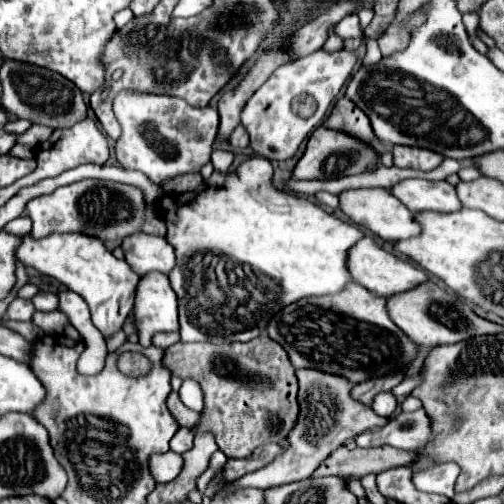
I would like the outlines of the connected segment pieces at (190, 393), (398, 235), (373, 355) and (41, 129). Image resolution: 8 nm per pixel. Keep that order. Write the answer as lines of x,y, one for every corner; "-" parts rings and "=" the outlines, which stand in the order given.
186,379
180,387
180,399
182,403
192,409
192,411
202,411
202,405
204,405
204,395
202,395
202,389
198,389
198,383
196,381
190,381
=
346,189
338,193
338,201
342,213
348,215
356,225
386,241
400,241
418,235
418,223
412,219
412,213
396,197
392,197
388,189
=
350,281
340,293
308,297
286,305
270,319
268,337
286,349
290,363
296,369
310,367
338,373
352,383
400,371
402,367
408,367
418,353
416,343
390,323
386,299
372,295
354,281
=
32,125
24,135
18,135
18,143
30,145
30,147
38,147
38,143
46,141
50,137
52,129
44,127
44,125

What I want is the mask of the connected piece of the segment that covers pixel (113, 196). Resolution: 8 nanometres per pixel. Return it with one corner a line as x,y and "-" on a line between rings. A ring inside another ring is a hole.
86,179
72,183
68,187
58,187
54,193
46,197
34,197
26,203
26,213
32,219
32,235
34,237
46,237
50,233
86,233
92,237
98,237
102,241
108,239
124,239
130,233
138,233
144,219
144,199
140,189
132,185
122,183
110,183
100,179

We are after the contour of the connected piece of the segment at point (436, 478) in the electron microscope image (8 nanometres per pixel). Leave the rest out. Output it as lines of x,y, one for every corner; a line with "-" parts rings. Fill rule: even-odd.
438,463
434,467
416,471
412,475
412,483
418,491
424,493
438,493
446,495
448,499
454,497
454,483
460,473
460,467
454,463

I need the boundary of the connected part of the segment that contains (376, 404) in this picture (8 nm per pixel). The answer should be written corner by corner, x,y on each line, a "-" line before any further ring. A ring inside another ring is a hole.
378,393
372,401
372,409
380,415
380,417
392,417
398,409
398,401
392,393

